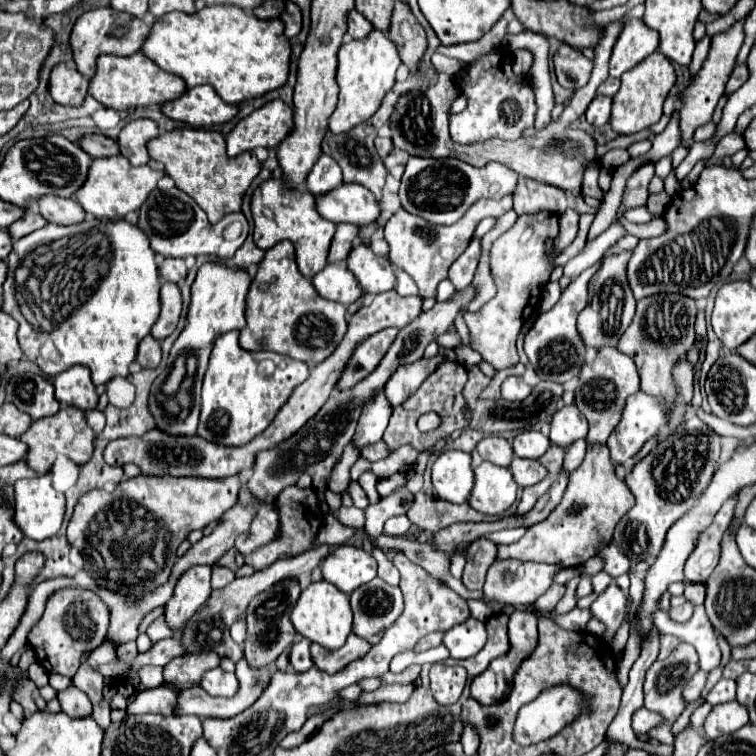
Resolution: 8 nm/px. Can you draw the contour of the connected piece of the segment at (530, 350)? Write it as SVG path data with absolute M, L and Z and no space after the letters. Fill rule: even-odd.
M597 262L591 270L581 272L563 292L559 302L539 314L539 318L535 320L535 324L531 326L531 330L525 336L525 354L531 362L531 366L535 368L535 372L539 374L541 380L551 380L551 382L567 382L575 376L579 376L581 366L585 362L585 344L581 340L581 334L577 332L577 314L587 306L589 302L589 290L587 284L591 280L591 276L595 274L595 270L599 270L601 262Z

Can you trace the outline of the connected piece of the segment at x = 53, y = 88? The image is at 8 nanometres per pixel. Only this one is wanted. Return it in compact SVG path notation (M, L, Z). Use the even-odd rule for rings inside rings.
M61 62L59 66L53 68L51 80L49 80L49 92L53 100L61 106L81 106L85 96L87 96L89 80L77 72L75 66L69 66Z

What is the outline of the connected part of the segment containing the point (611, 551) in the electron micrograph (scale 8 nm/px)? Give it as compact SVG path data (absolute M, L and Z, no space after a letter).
M607 544L599 554L603 554L603 558L605 558L605 568L603 568L603 570L605 570L609 576L617 578L617 576L629 572L631 560L629 560L621 550L617 550L617 546Z

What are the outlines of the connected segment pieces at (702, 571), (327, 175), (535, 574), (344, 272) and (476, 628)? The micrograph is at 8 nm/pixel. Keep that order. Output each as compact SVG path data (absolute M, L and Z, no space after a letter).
M725 502L721 506L719 514L715 516L715 522L707 528L707 534L703 534L703 538L699 540L695 554L691 554L691 558L687 560L685 570L687 570L689 582L707 582L707 578L713 574L719 562L723 534L729 528L733 518L733 508L735 508L735 502Z
M321 154L317 164L313 166L313 170L307 176L307 190L315 196L323 196L323 194L335 190L341 182L343 182L343 178L341 178L341 170L339 170L337 162L331 156Z
M497 562L491 564L483 592L487 598L507 604L533 604L553 584L557 566L535 562Z
M329 264L319 274L315 274L313 286L321 298L341 302L343 306L349 306L363 296L355 276L347 268L339 268L335 264Z
M469 618L467 622L463 622L463 626L455 626L455 630L449 630L443 638L443 644L449 648L451 658L465 660L469 656L475 656L485 646L485 640L485 624Z

